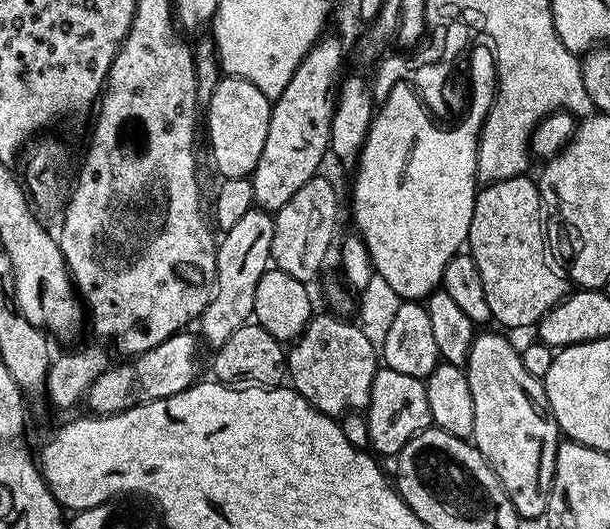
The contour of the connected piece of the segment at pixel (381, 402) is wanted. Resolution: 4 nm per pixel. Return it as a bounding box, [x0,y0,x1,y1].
[363,367,433,458]

